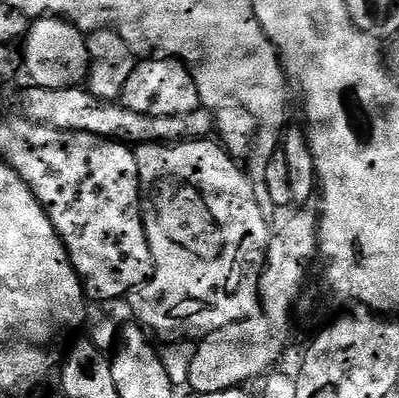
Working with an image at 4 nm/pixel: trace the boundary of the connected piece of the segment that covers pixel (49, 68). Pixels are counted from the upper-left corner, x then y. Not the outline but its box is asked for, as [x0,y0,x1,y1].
[21,16,91,88]

